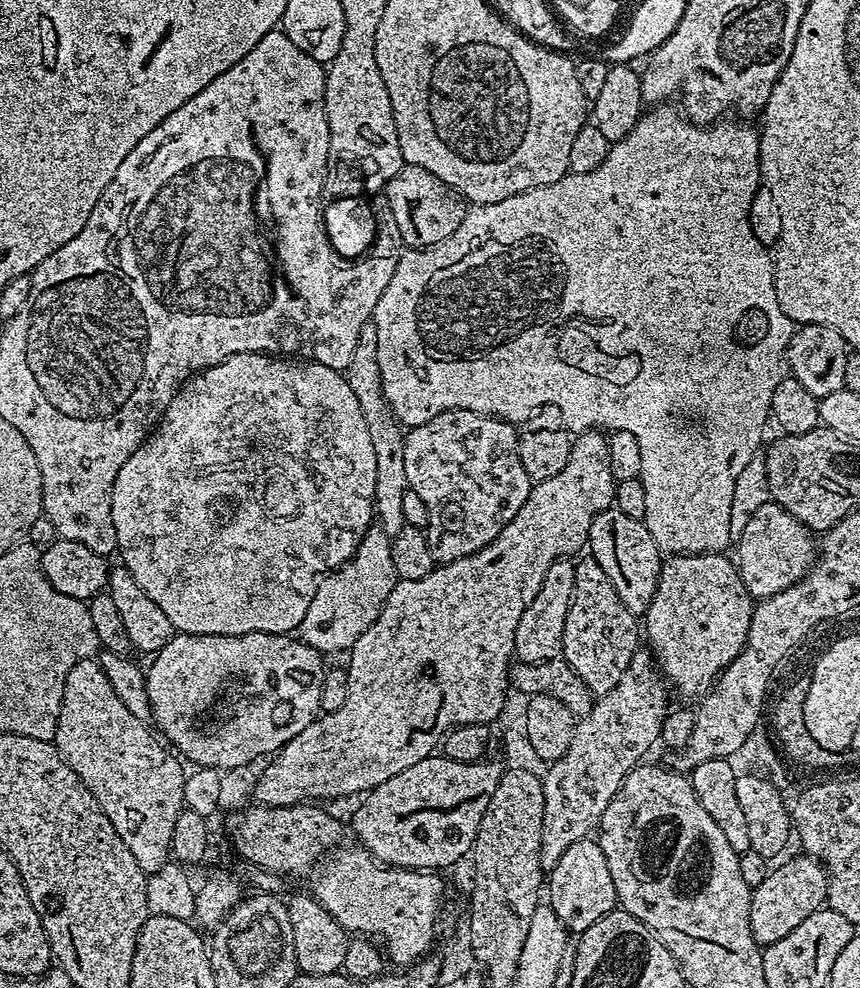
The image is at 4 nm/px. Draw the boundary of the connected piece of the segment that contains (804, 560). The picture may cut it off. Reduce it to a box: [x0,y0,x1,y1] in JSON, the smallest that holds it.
[734,502,818,601]

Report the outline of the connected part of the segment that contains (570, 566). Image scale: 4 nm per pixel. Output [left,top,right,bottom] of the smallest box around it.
[514,559,576,664]

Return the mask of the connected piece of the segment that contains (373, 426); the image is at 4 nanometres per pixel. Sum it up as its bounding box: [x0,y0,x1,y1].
[346,322,410,536]

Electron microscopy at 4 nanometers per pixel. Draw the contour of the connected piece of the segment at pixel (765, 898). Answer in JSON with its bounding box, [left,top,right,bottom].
[750,854,828,946]

